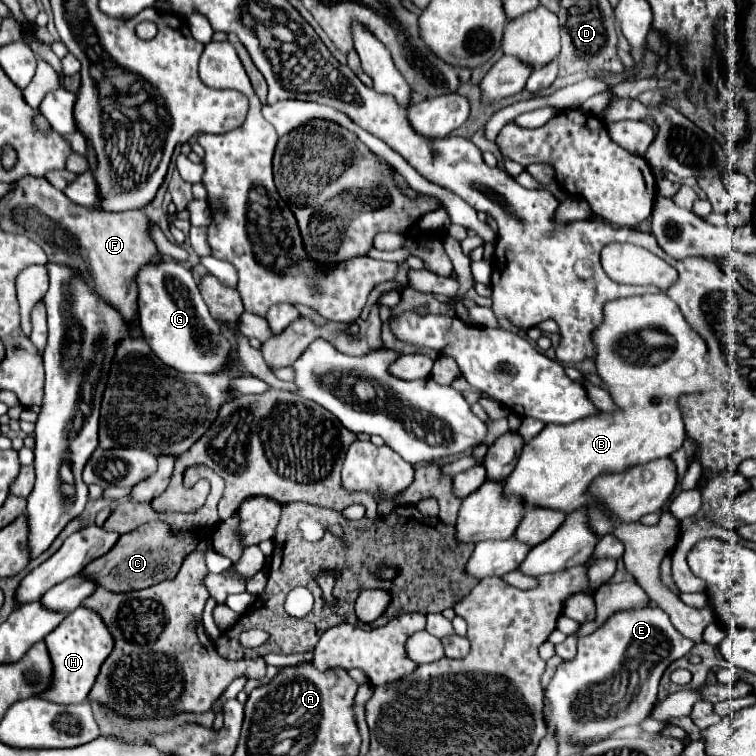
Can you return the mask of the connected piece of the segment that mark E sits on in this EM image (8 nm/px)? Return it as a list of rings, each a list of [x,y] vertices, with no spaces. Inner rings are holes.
[[[659,607],[613,613],[595,633],[577,637],[577,655],[557,667],[555,677],[545,689],[551,701],[551,713],[545,717],[551,721],[559,743],[591,743],[619,727],[641,723],[649,715],[649,709],[653,709],[653,701],[657,701],[657,685],[663,671],[675,659],[685,657],[693,647],[695,641],[681,635],[669,621],[669,615]]]

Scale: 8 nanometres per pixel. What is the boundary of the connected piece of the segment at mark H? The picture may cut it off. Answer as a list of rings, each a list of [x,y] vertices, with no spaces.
[[[77,607],[71,615],[63,619],[63,623],[57,629],[53,629],[45,637],[45,645],[53,663],[53,679],[43,693],[37,693],[37,697],[59,705],[83,703],[95,683],[101,663],[113,649],[113,637],[105,629],[105,623],[91,609]]]

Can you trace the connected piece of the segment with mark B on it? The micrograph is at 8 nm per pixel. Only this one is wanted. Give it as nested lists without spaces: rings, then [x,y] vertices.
[[[665,293],[609,301],[605,305],[605,321],[597,329],[593,341],[597,345],[595,365],[599,377],[603,377],[613,401],[621,405],[621,413],[599,413],[597,417],[587,417],[585,421],[575,421],[571,425],[547,425],[533,441],[525,443],[513,469],[513,477],[509,475],[503,483],[503,495],[521,497],[527,509],[543,507],[569,515],[591,501],[585,493],[595,477],[603,473],[623,473],[633,465],[647,465],[649,461],[669,457],[681,447],[685,435],[677,397],[683,393],[713,389],[705,359],[707,345],[697,333],[693,333],[693,329],[689,329],[679,307]]]

